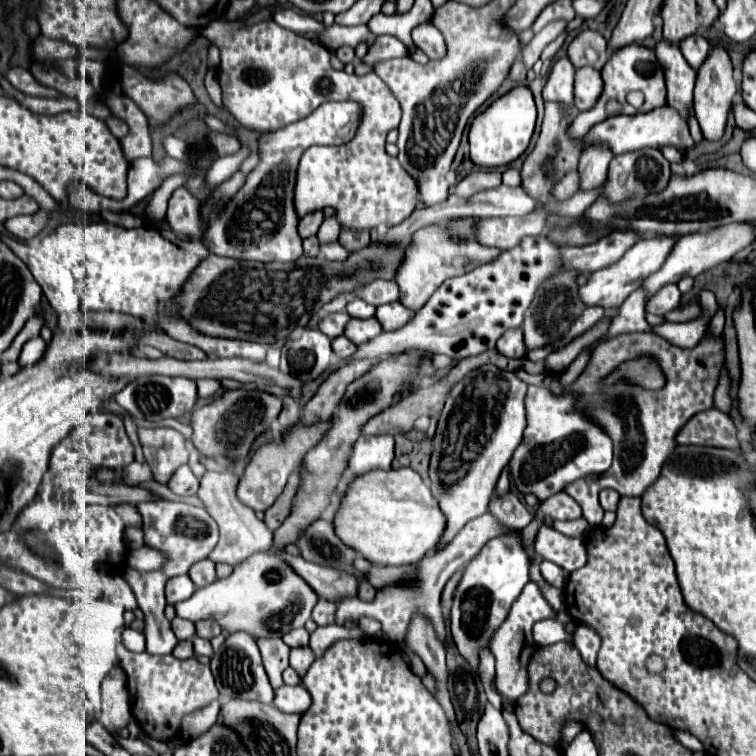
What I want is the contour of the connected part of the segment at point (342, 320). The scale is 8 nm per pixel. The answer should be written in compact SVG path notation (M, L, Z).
M346 311L330 313L318 323L318 329L324 331L324 335L328 335L330 339L336 339L336 337L340 337L344 333L344 327L346 327L348 321L350 321L350 315Z

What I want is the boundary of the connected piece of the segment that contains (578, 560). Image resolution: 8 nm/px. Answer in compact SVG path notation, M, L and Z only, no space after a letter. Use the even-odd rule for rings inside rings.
M548 525L540 527L536 541L534 541L534 551L542 559L560 565L568 573L584 567L588 561L588 551L586 551L584 539L566 537Z

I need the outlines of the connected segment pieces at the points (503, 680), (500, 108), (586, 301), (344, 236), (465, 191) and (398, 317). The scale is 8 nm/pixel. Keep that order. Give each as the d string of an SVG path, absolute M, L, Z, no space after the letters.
M530 581L524 587L524 591L520 593L520 599L516 599L516 603L512 605L512 611L508 613L508 619L504 621L504 625L492 637L490 651L498 659L498 663L496 663L496 687L504 697L516 701L528 691L528 665L530 665L534 653L538 651L538 645L532 639L532 627L536 621L550 619L554 615L556 615L556 611L544 599L538 583Z
M524 85L514 87L500 99L496 99L484 113L476 115L470 125L470 159L478 167L502 167L518 159L526 149L534 133L536 123L536 105L532 99L532 91Z
M670 237L642 239L634 247L630 247L620 261L616 261L610 267L594 271L588 277L588 283L578 289L578 297L580 297L582 305L584 307L618 307L618 305L622 305L622 301L632 291L638 289L640 279L644 279L644 275L656 271L656 267L660 267L660 263L664 263L664 255L668 255L668 251L672 249L672 243L674 243L674 239L670 239Z
M342 229L338 241L348 253L354 253L354 251L360 251L360 249L368 247L370 231L348 231L348 229Z
M476 171L476 173L470 173L468 177L464 177L456 185L456 195L468 199L474 193L484 191L484 189L492 189L492 187L496 187L500 183L502 183L500 173L496 173L496 171Z
M400 301L380 305L378 311L376 311L376 319L378 319L380 325L384 327L384 331L396 331L398 327L406 325L414 315L416 315L416 311L404 307Z

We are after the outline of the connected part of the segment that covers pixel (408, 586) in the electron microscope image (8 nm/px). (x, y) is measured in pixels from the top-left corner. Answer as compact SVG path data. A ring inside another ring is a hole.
M484 513L472 521L468 521L460 531L458 535L446 543L442 549L434 551L432 555L424 557L420 563L416 563L416 577L414 579L406 579L406 581L400 581L400 583L394 583L394 585L384 585L376 591L376 597L368 603L368 601L362 601L358 597L344 597L338 601L338 607L336 607L336 623L344 625L346 621L354 621L358 623L360 617L372 617L376 621L382 623L382 629L384 633L402 649L402 657L404 657L404 663L408 665L408 669L424 679L426 677L426 667L422 663L422 659L412 653L406 645L406 635L408 635L408 627L410 627L410 621L414 615L422 615L426 621L432 623L434 631L436 631L436 637L444 643L446 641L446 623L444 623L444 615L442 615L442 605L440 605L440 595L442 595L442 589L446 585L446 581L462 567L466 565L474 555L480 553L480 549L490 541L494 539L496 535L502 535L504 531L512 531L508 527L502 527L490 513Z

